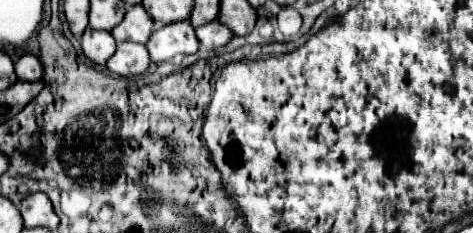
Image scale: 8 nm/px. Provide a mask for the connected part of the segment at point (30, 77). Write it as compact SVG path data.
M22 55L20 61L16 63L16 75L24 81L42 81L44 77L44 65L40 61L40 57L36 55Z

